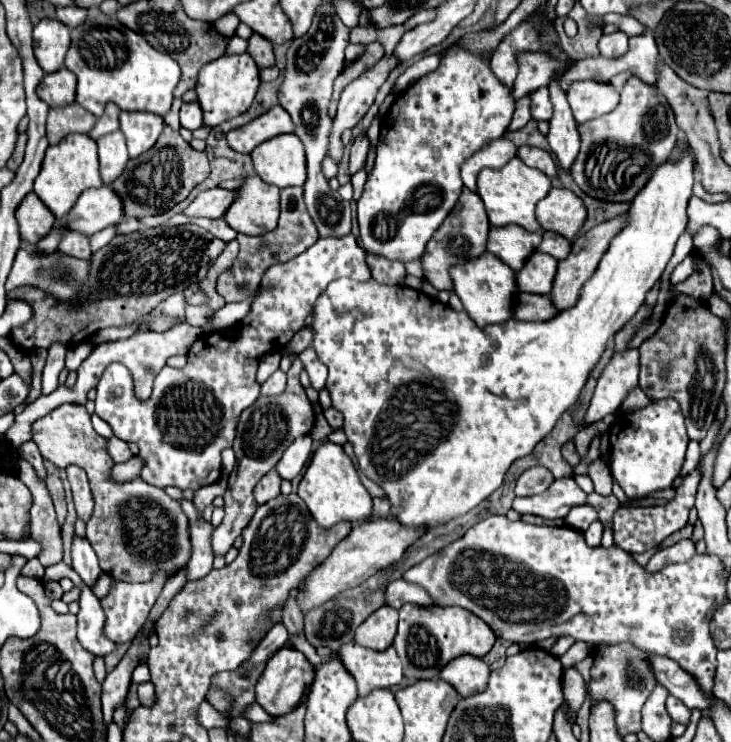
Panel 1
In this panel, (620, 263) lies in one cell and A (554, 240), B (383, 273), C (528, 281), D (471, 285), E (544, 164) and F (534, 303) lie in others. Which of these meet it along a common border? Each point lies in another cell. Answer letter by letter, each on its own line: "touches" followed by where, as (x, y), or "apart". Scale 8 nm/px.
A: apart
B: touches (384, 283)
C: apart
D: touches (483, 326)
E: apart
F: touches (535, 321)

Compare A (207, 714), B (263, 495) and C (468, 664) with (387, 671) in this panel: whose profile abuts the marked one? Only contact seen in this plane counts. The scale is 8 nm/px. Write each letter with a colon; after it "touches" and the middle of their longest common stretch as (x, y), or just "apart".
A: apart
B: apart
C: apart

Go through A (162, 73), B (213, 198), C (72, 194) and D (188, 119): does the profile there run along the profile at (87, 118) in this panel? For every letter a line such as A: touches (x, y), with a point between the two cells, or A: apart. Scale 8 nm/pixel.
A: touches (85, 109)
B: apart
C: touches (68, 134)
D: apart

